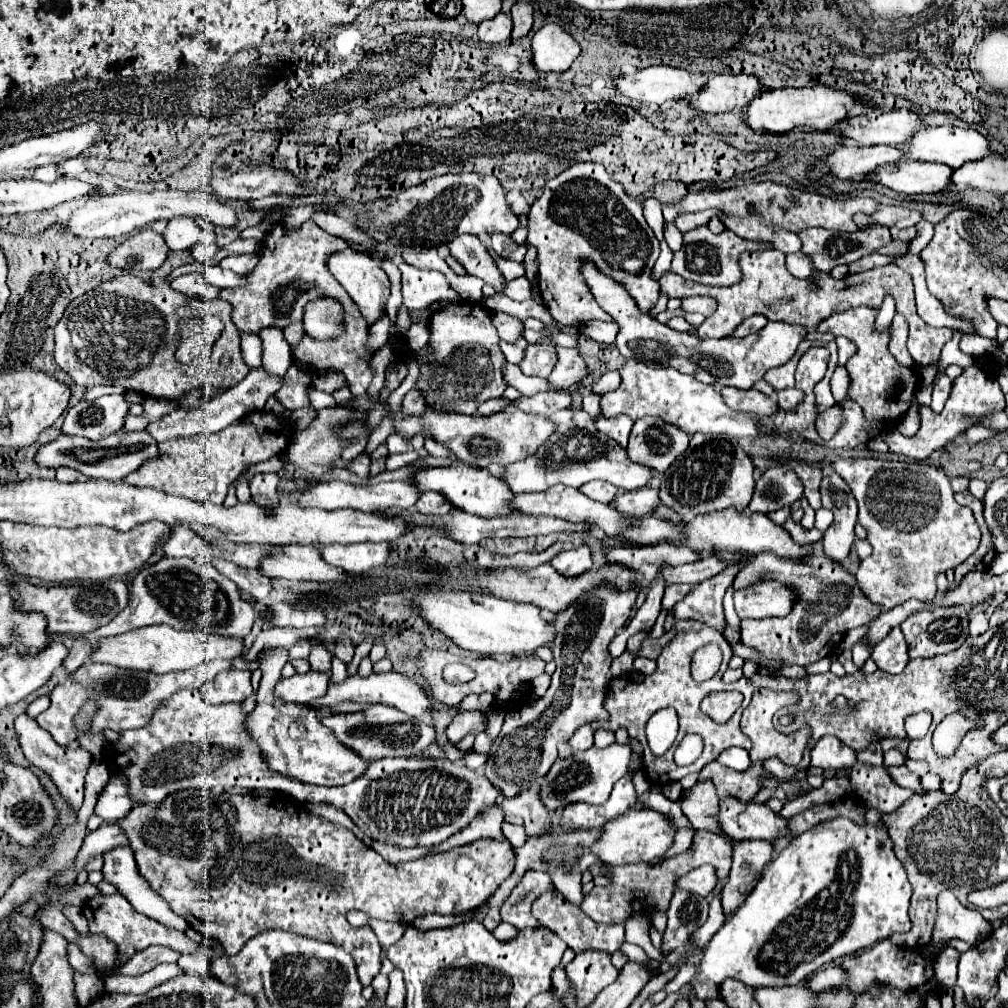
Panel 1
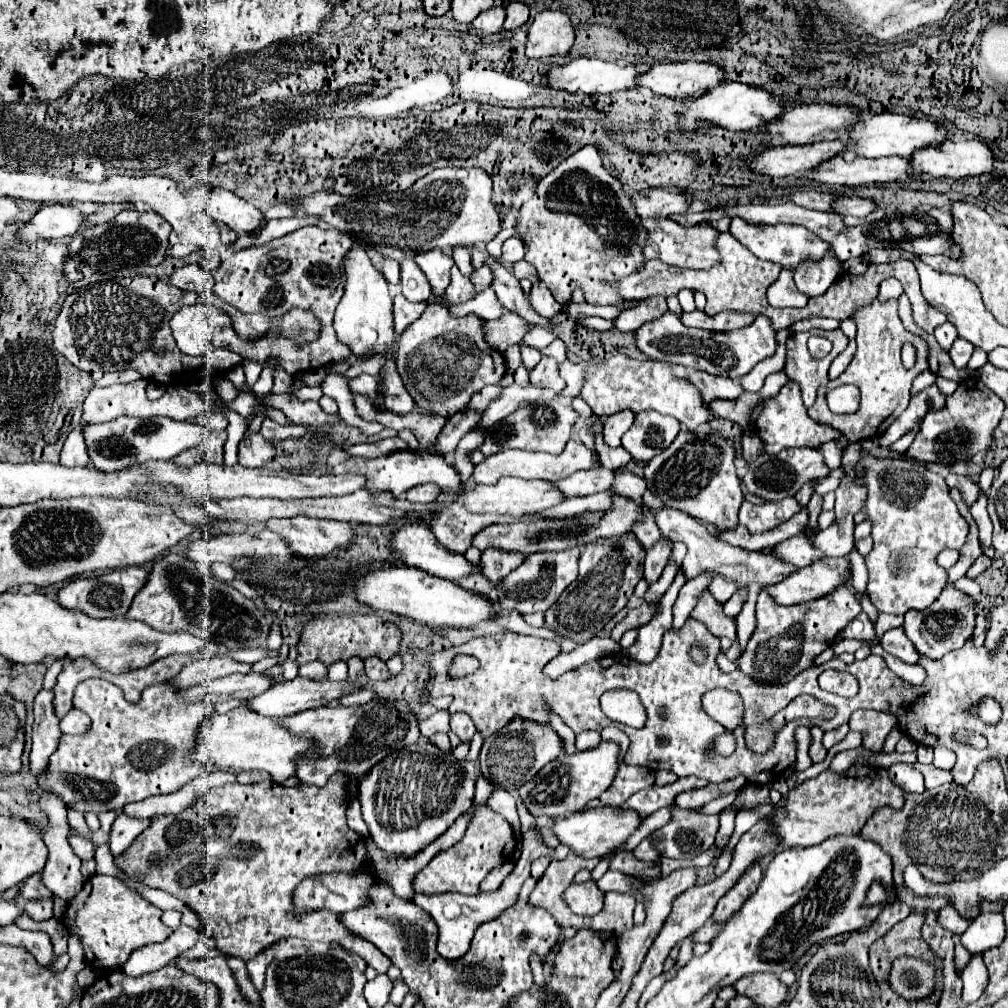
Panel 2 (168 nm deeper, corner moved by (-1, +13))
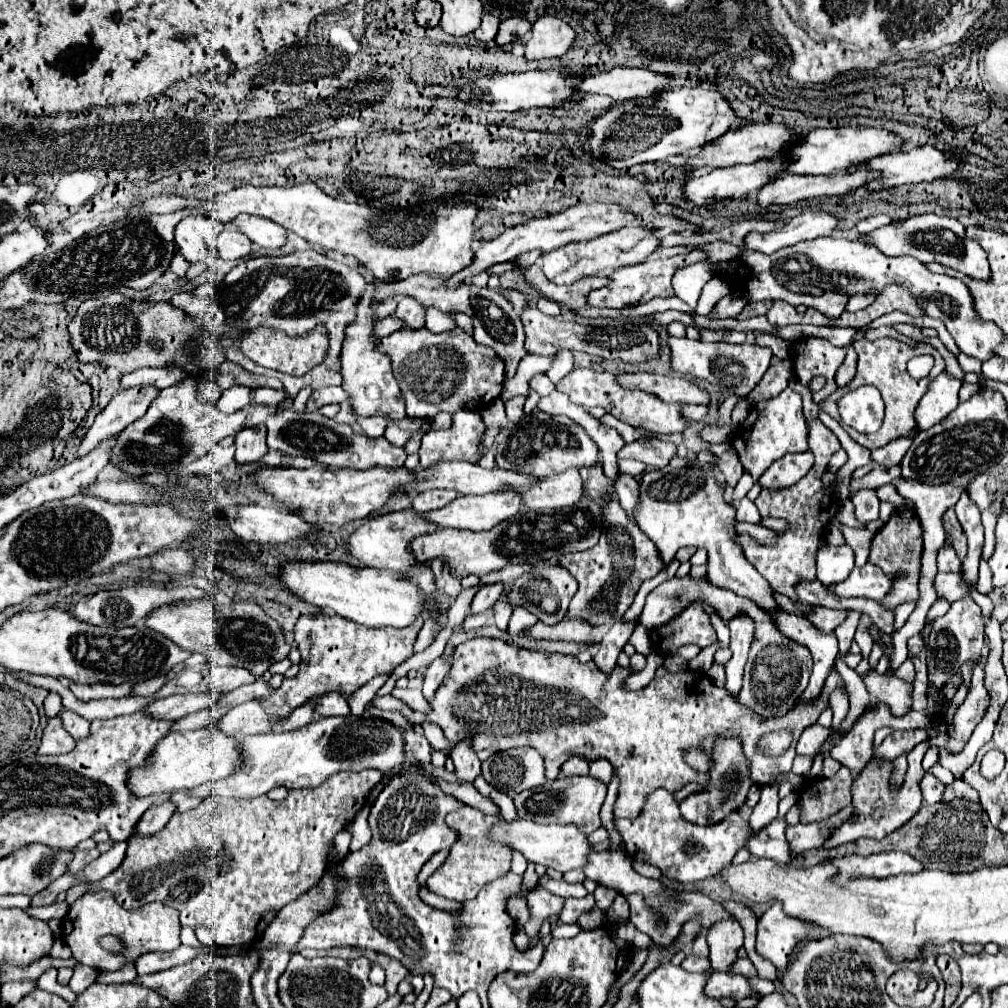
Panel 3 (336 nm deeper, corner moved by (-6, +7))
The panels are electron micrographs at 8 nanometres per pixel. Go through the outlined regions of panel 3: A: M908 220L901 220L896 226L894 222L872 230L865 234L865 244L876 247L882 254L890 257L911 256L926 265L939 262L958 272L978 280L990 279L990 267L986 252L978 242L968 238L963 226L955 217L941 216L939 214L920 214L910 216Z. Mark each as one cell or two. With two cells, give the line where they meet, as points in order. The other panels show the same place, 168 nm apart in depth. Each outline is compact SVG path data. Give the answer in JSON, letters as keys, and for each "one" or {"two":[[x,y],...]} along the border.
{"A":"one"}

